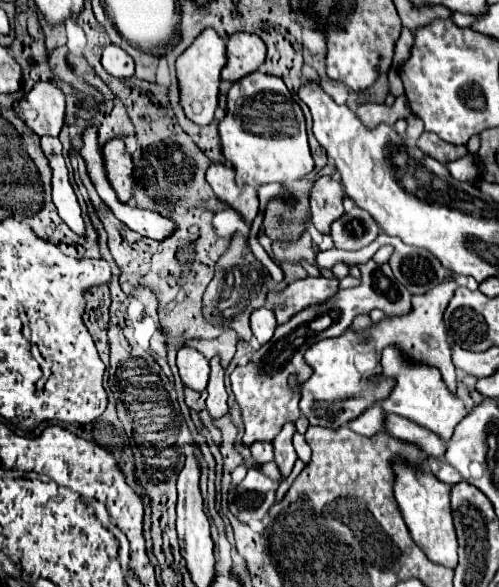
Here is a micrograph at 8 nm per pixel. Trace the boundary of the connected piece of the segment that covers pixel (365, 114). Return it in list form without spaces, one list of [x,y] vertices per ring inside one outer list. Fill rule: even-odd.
[[[398,97],[392,107],[388,105],[378,105],[378,103],[364,103],[358,107],[358,117],[364,121],[368,127],[376,127],[376,123],[386,123],[394,125],[400,117],[408,117],[412,111],[406,103],[406,97]]]

